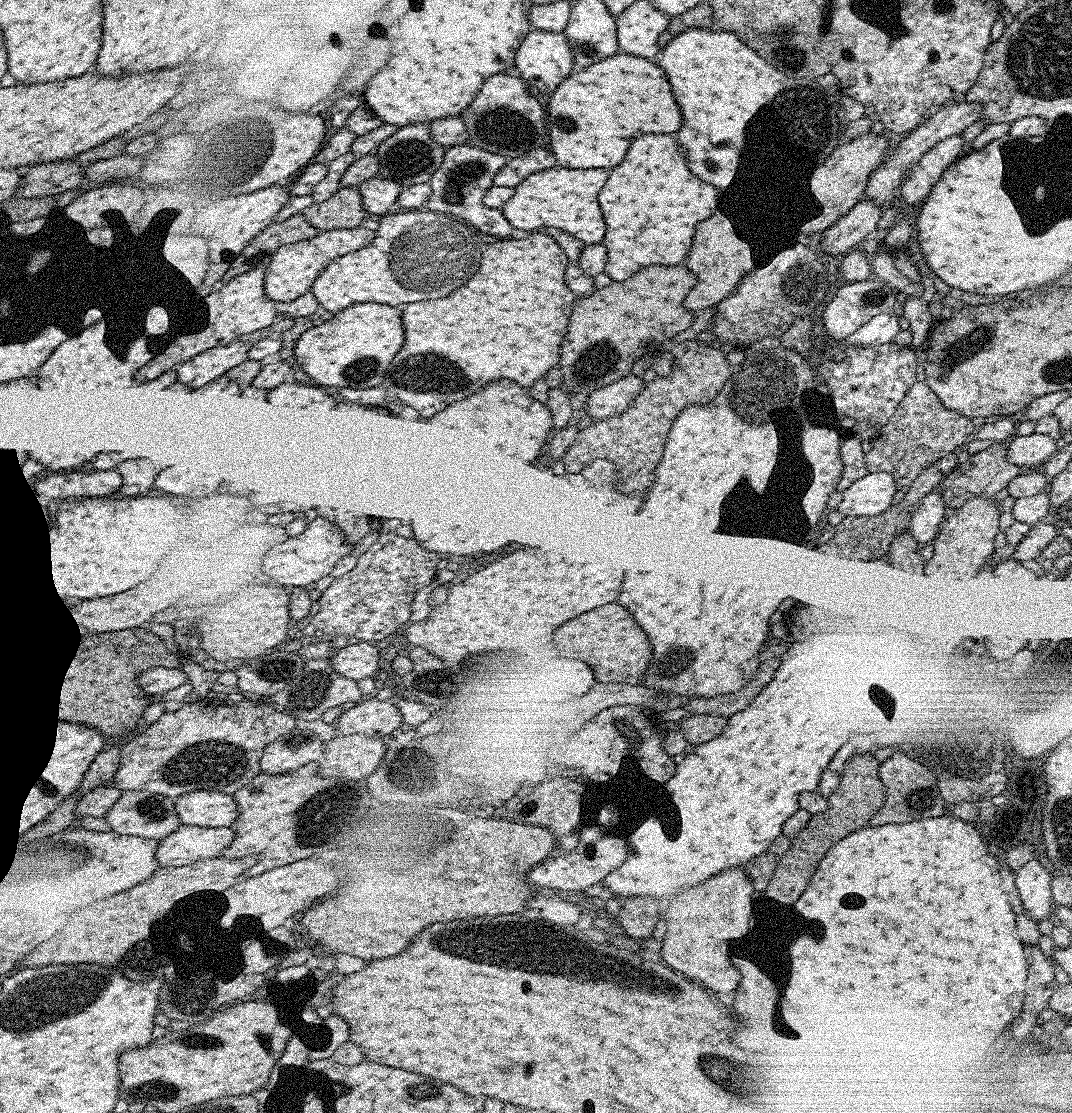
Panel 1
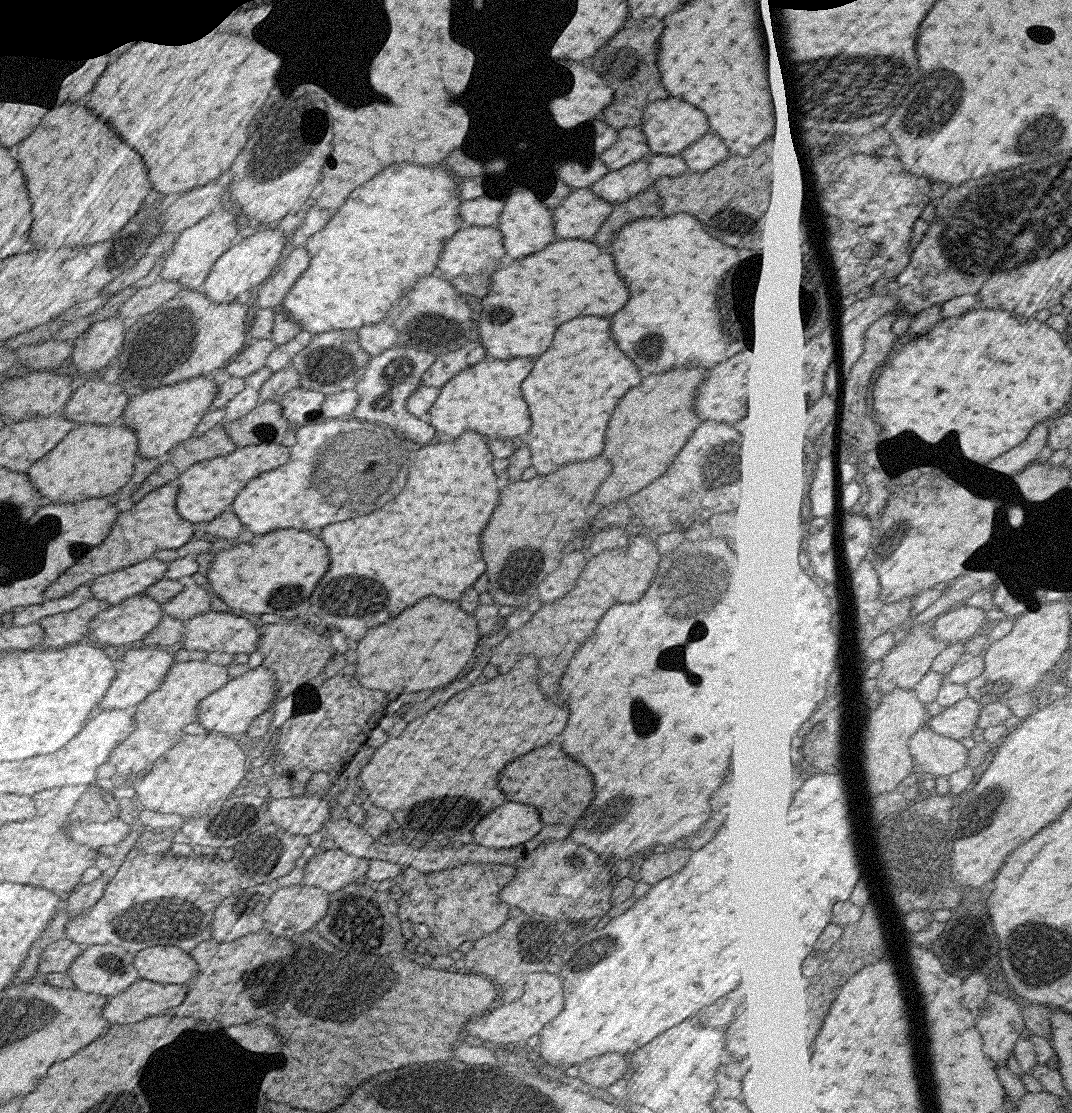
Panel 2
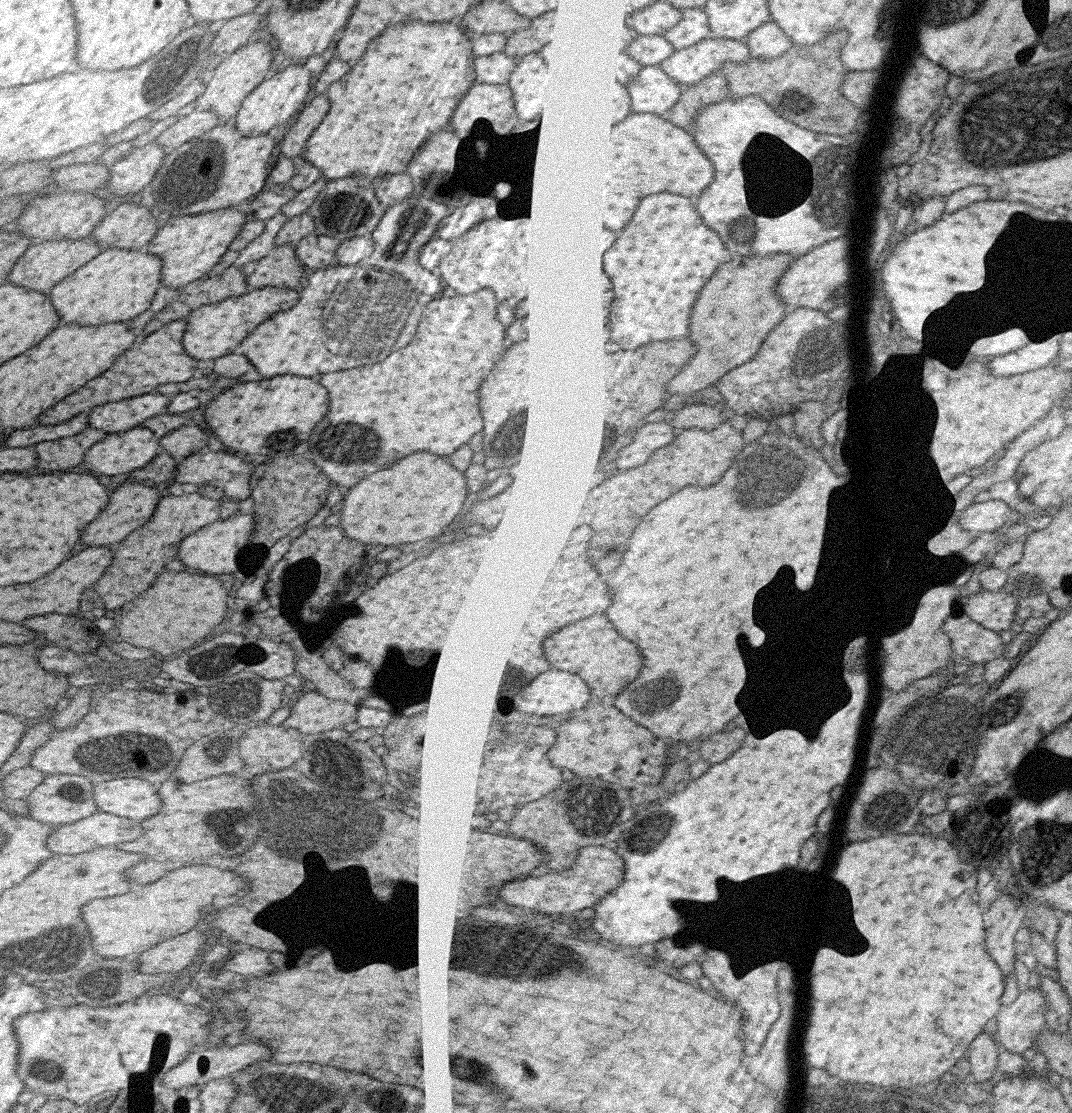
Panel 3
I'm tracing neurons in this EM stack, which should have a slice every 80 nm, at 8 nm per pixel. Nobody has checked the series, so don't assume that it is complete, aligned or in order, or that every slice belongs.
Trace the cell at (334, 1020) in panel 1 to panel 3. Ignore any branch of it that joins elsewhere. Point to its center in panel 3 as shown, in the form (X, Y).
(218, 1063)

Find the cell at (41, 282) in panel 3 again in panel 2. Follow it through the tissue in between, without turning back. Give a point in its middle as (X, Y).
(21, 445)

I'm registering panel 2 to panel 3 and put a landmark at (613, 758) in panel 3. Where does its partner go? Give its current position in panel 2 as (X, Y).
(559, 887)

